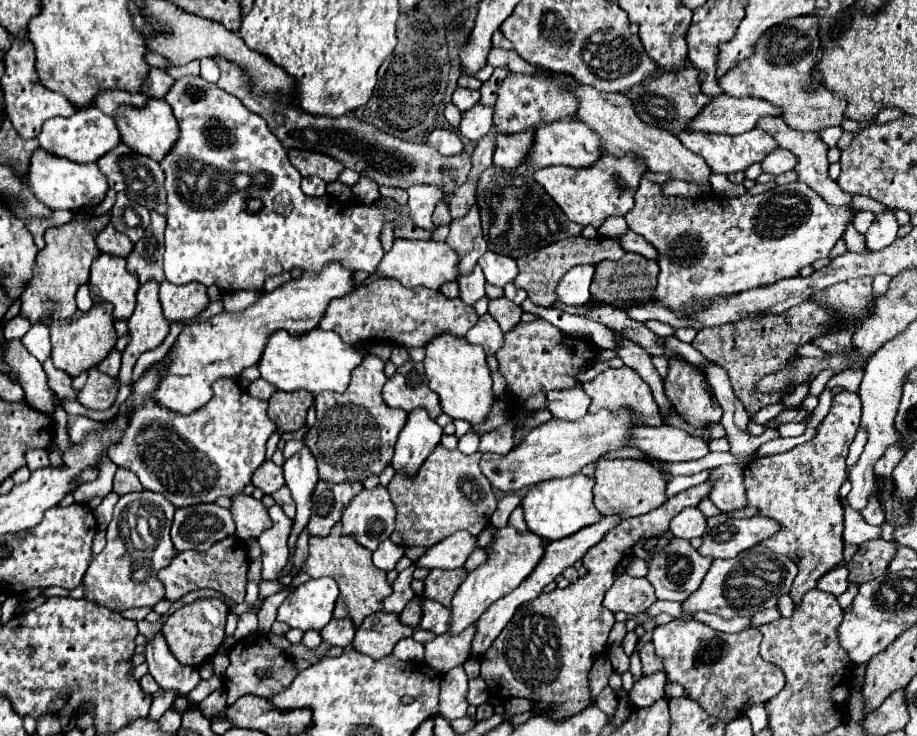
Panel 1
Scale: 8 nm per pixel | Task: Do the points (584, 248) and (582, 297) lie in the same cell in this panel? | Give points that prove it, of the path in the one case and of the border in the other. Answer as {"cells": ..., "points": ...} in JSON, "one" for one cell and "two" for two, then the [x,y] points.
{"cells":"two","points":[[559,302],[556,288],[559,281],[567,274],[567,271],[577,265],[595,263]]}

